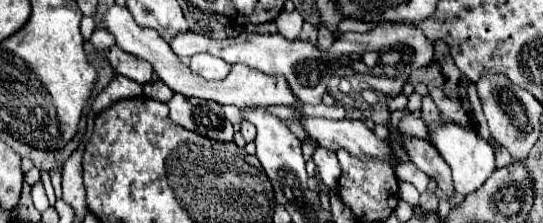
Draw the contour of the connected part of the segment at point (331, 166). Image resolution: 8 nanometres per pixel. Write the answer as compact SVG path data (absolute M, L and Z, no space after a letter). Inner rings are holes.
M315 145L313 161L315 161L315 165L317 165L317 171L319 171L321 181L323 181L329 189L335 189L337 177L339 177L339 173L341 173L341 167L339 167L339 163L337 163L336 153L329 151L329 149L321 149L319 145Z

